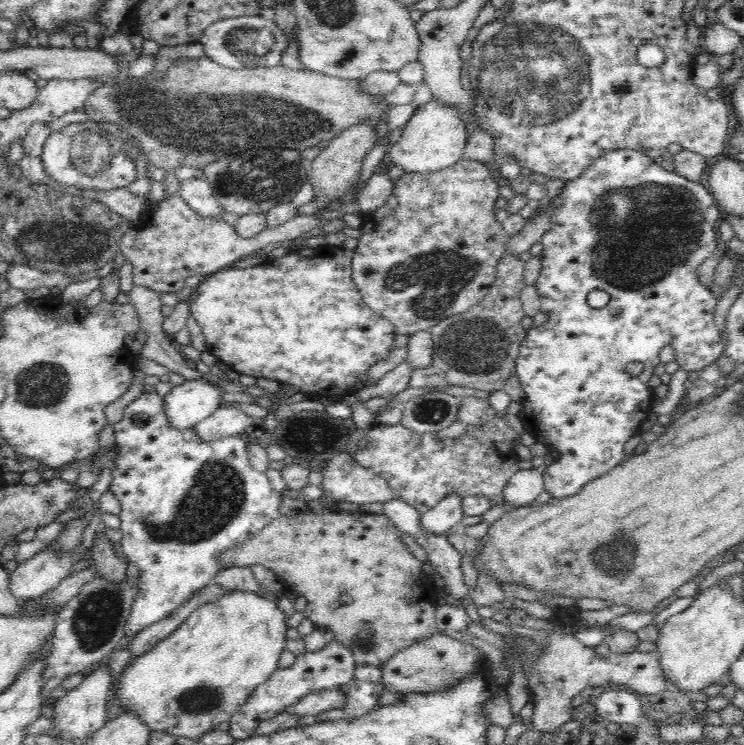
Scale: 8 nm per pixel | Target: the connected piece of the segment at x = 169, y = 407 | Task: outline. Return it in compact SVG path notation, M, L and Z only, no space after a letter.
M186 380L183 384L172 387L163 396L163 406L167 419L174 428L193 428L193 426L208 418L218 407L222 406L224 391L208 380Z

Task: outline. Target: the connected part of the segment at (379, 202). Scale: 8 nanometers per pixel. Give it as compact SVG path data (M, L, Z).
M384 166L377 170L357 196L355 203L359 207L358 213L372 213L377 208L384 206L390 199L394 183Z

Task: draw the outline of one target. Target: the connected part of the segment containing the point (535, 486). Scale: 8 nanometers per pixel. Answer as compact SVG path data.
M520 469L512 475L503 490L509 504L516 507L528 506L544 492L543 469Z

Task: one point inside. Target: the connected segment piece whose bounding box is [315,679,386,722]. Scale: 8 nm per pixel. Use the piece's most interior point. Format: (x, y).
(361, 697)

